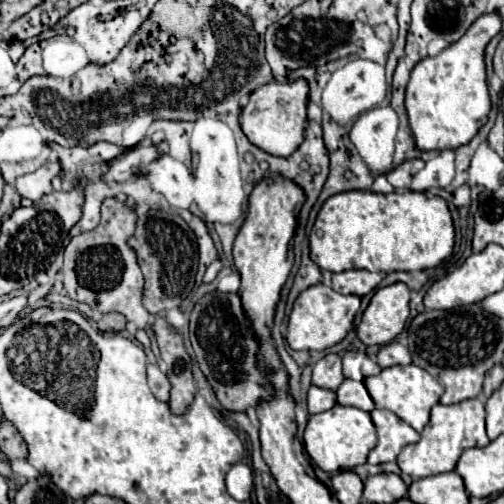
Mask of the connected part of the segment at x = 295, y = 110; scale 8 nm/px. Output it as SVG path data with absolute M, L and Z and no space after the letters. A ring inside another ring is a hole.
M304 79L284 85L272 81L268 85L262 85L250 95L248 105L242 109L240 115L240 127L252 145L260 147L270 155L288 157L294 149L298 149L298 145L304 139L306 105L308 105L308 83Z

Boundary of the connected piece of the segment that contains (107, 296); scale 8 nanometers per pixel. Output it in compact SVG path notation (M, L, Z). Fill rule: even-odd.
M106 199L102 203L102 221L96 229L76 235L64 251L64 289L70 299L90 305L100 313L122 313L126 321L134 323L138 329L148 325L150 313L142 305L142 287L144 277L136 263L136 253L128 245L130 235L134 233L136 213L128 209L126 203L118 199Z

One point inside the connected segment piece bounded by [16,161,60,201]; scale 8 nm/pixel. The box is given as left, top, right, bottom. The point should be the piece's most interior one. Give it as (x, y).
(34, 185)

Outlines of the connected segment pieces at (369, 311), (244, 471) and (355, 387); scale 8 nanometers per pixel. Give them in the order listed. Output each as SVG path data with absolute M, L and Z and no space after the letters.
M392 283L378 289L366 307L360 325L356 327L358 339L364 345L386 345L406 325L410 289L404 283Z
M236 463L226 475L228 493L236 501L248 501L252 493L252 469L246 463Z
M344 379L342 385L338 387L336 395L338 395L340 405L350 405L350 407L356 407L356 409L362 409L362 411L372 411L374 409L374 401L368 395L362 381Z

